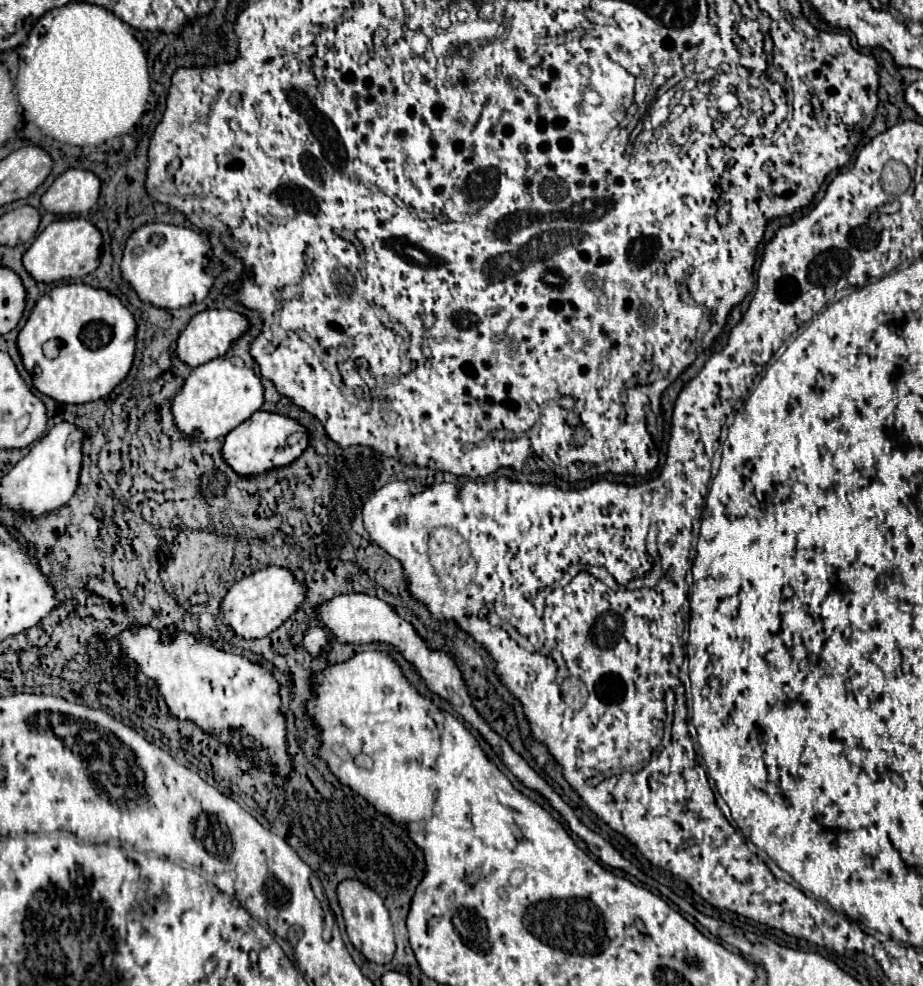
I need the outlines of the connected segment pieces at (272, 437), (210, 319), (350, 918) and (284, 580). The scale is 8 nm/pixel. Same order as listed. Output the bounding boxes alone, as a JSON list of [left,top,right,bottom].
[[224,411,308,477],[176,309,250,367],[338,881,396,965],[222,565,308,639]]

